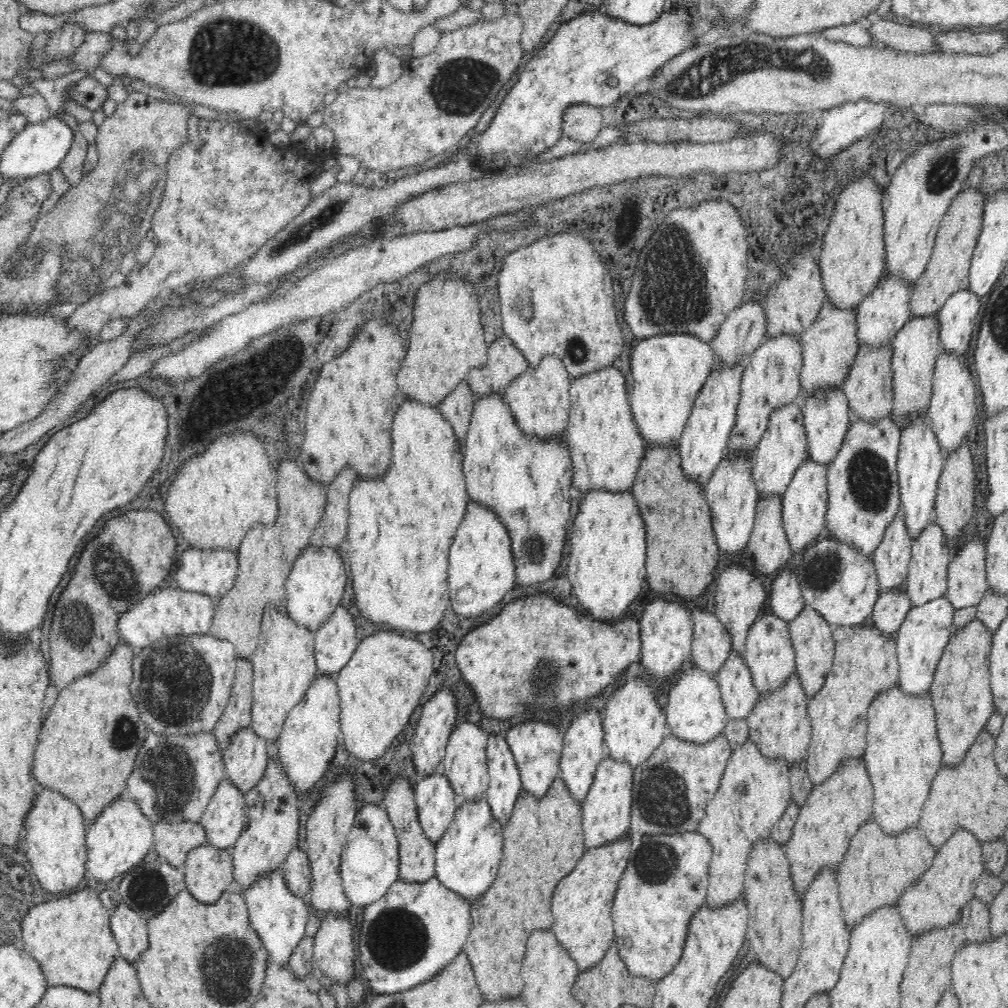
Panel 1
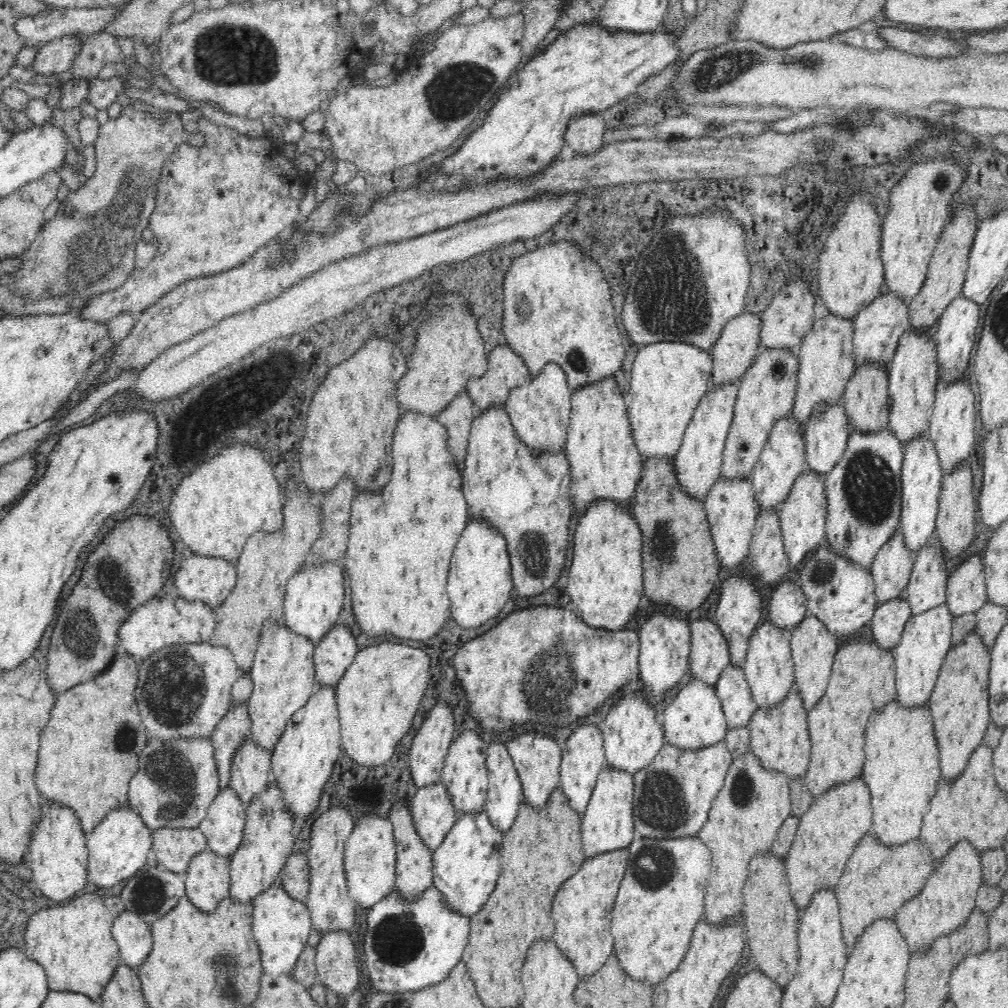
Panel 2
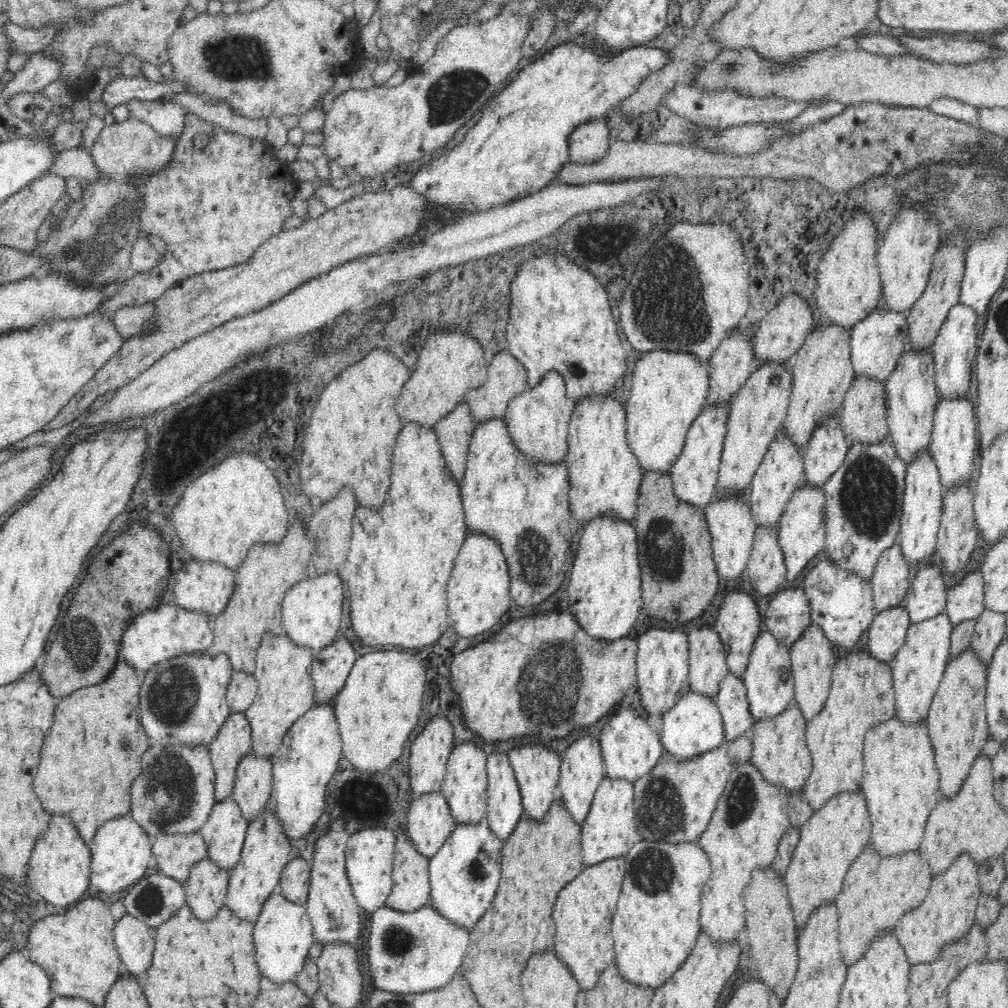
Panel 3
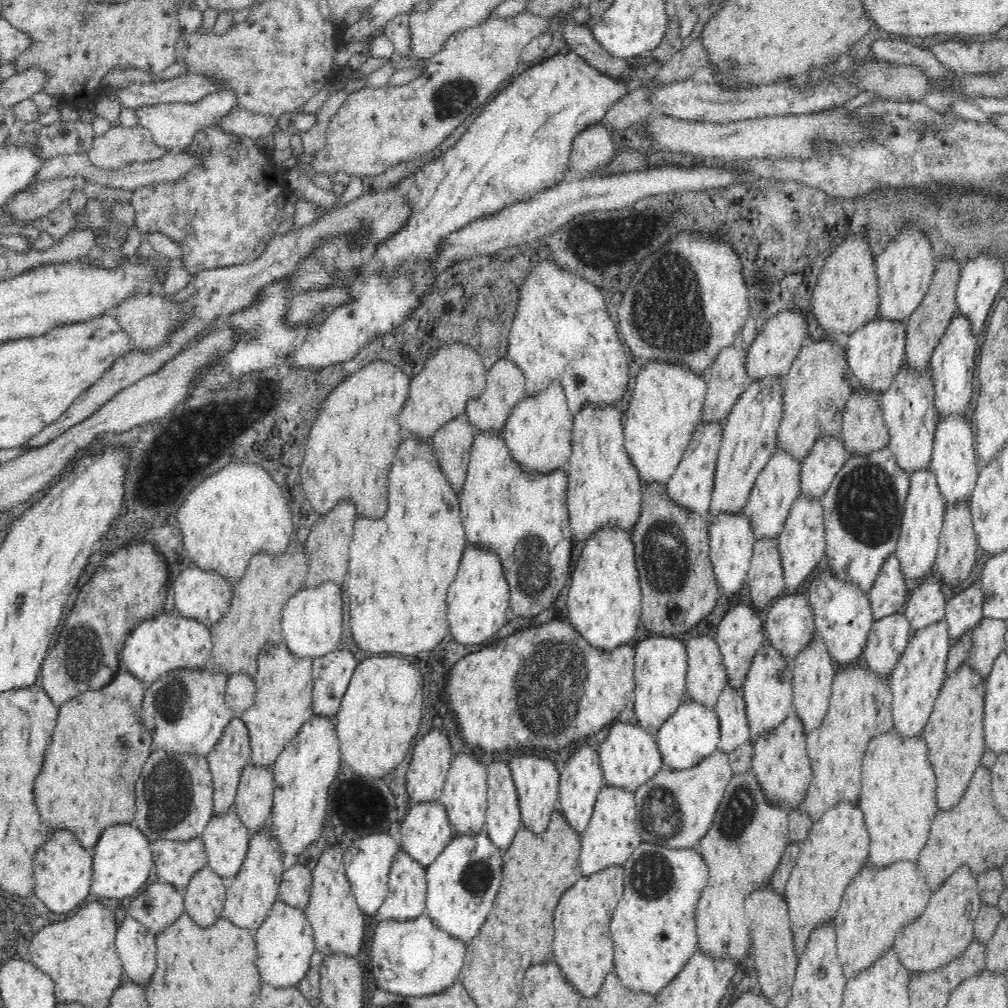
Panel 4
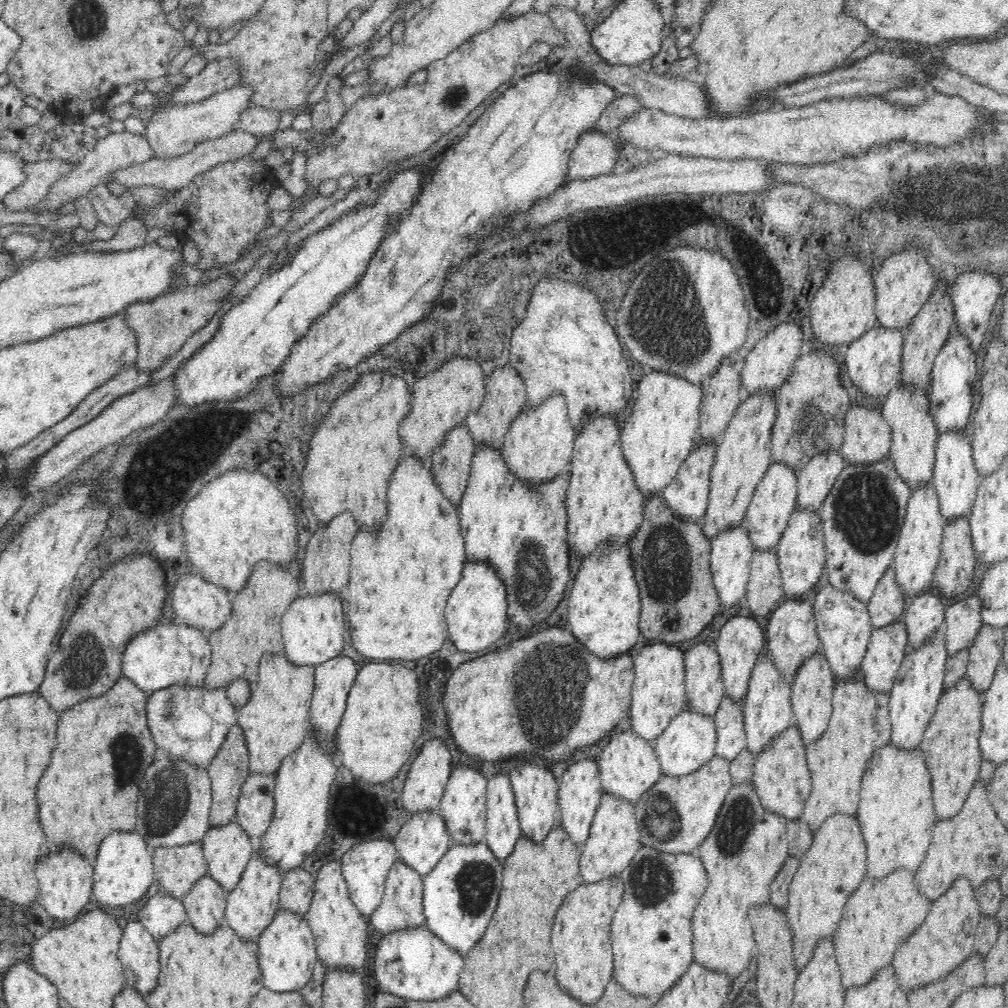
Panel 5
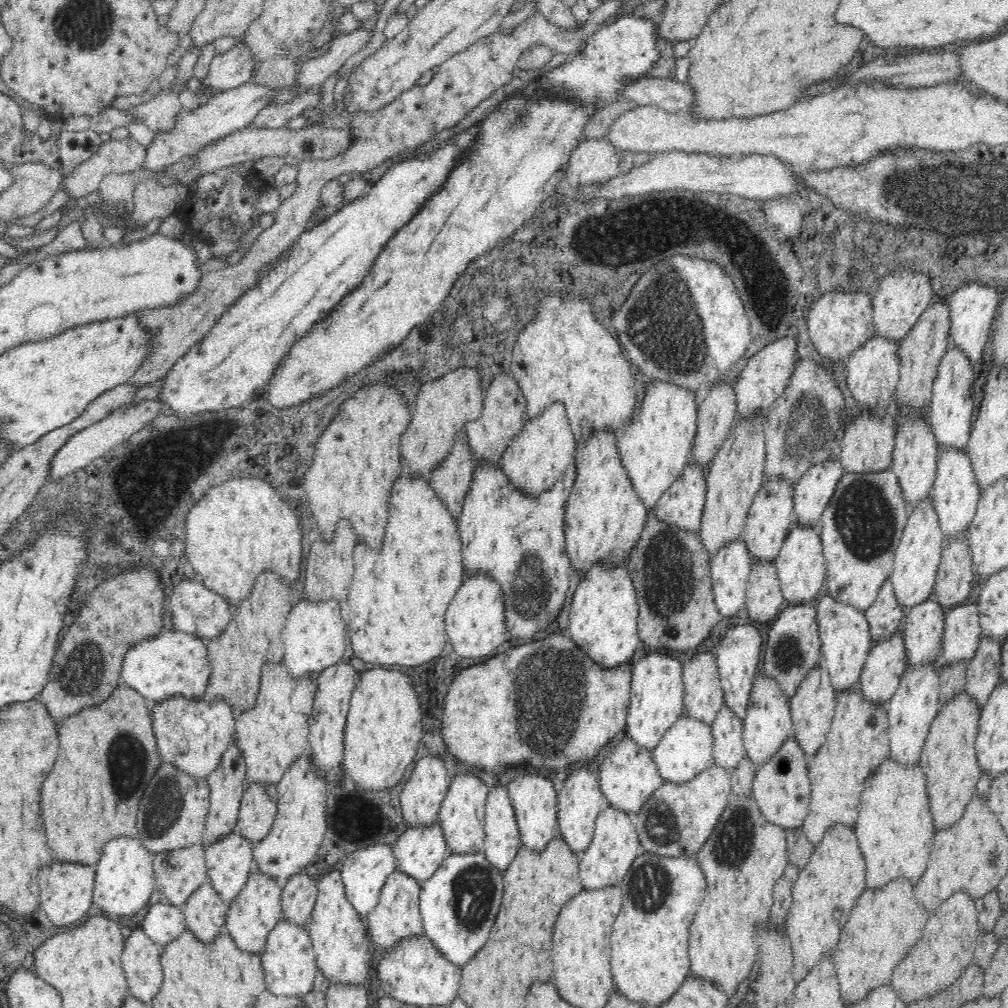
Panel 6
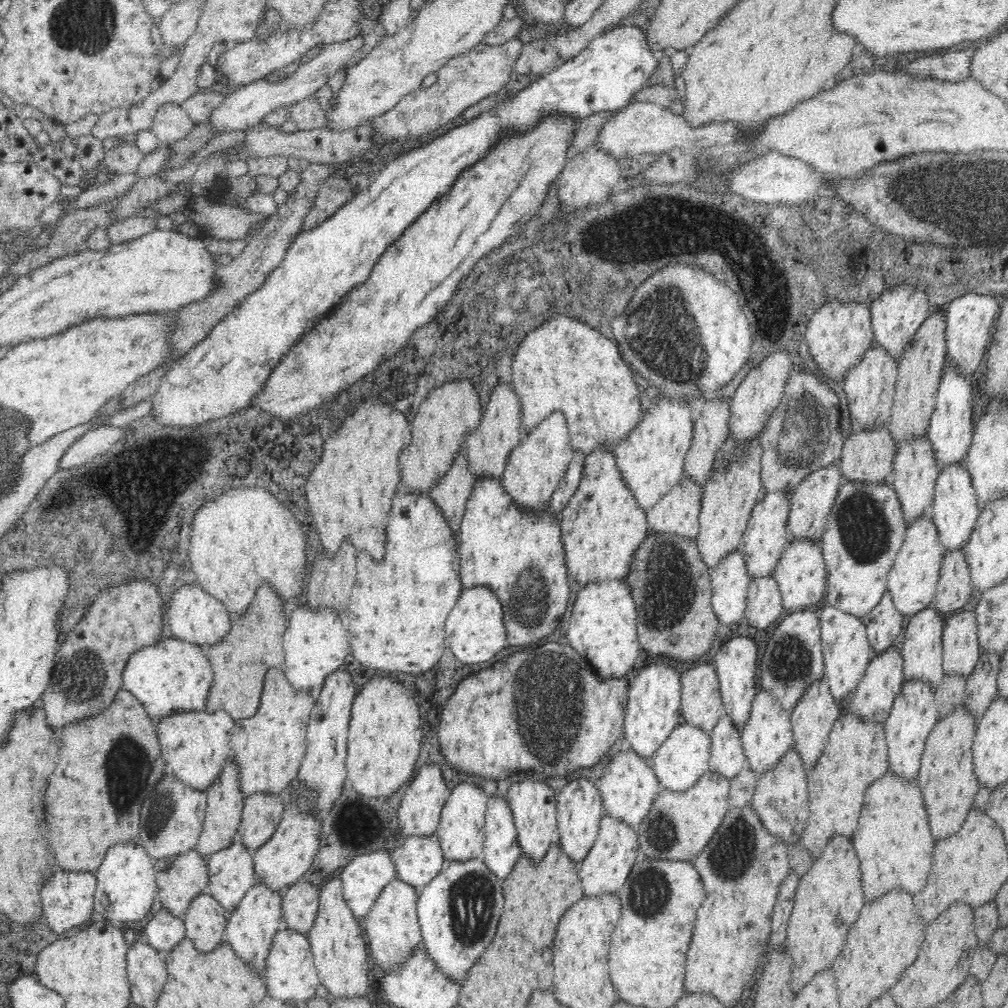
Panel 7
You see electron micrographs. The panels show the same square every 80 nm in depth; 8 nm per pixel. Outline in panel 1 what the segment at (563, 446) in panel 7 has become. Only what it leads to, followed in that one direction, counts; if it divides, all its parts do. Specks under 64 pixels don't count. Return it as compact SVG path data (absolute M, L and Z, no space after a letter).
M544 356L538 366L530 367L508 384L503 398L508 403L518 428L526 436L540 440L564 439L571 408L569 395L571 379L564 363L558 357Z

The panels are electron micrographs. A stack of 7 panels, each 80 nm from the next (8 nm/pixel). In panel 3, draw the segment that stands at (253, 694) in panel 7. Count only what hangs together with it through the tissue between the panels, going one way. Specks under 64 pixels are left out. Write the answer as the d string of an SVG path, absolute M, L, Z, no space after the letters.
M289 516L288 532L282 542L255 543L248 548L242 566L237 570L235 589L220 614L211 618L209 625L214 638L209 648L210 655L224 655L230 658L235 673L254 673L254 658L256 650L262 642L262 636L272 631L276 620L280 620L280 604L288 588L296 582L308 577L312 571L312 554L315 550L315 540L304 529L298 517Z

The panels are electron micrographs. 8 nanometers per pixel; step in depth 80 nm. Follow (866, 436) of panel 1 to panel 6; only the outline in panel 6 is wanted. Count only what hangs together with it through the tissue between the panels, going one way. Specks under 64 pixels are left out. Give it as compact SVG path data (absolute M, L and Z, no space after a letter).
M891 469L882 472L845 473L826 510L820 518L820 535L826 559L825 592L838 602L865 611L878 597L880 586L886 582L893 571L893 558L896 546L902 538L906 520L912 510L903 497L898 477Z

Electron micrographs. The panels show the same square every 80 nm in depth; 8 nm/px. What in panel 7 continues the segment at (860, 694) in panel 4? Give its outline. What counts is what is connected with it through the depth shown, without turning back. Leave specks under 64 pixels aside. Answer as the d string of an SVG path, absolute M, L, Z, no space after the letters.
M840 714L834 722L832 728L832 734L829 735L828 742L824 747L824 754L821 754L822 760L816 764L814 770L810 770L807 773L808 778L808 790L810 790L810 818L808 822L804 824L804 830L802 832L802 843L810 850L812 858L818 858L828 840L836 834L842 834L842 836L848 836L852 838L856 828L858 828L858 818L860 818L860 810L862 810L862 804L864 804L864 794L868 790L868 786L882 778L888 770L888 754L886 754L886 740L884 740L884 726L882 724L868 724L868 722L862 722L862 720L856 720L856 718L850 718L852 714Z

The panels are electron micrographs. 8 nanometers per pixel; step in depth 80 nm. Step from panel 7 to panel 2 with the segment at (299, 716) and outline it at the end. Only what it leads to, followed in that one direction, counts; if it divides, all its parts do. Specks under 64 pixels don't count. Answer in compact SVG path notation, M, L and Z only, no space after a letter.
M272 620L264 622L260 636L256 662L249 673L254 689L246 705L251 721L250 737L264 750L272 751L292 714L300 710L318 688L313 662L315 645L306 637L294 634L287 626L282 628L274 624Z

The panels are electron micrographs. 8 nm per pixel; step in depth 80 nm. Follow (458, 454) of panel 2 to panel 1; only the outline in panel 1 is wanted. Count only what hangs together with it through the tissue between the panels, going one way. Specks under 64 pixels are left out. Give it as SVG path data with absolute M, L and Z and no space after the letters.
M466 379L462 380L436 407L452 425L462 450L465 444L469 422L472 416L476 394L471 391Z

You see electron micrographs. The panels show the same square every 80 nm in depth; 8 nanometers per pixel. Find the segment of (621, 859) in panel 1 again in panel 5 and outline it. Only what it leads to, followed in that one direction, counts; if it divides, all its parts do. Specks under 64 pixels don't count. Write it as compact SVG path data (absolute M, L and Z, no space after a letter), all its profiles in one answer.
M620 875L610 876L608 880L596 882L596 884L582 884L572 894L568 894L568 898L564 900L564 904L560 906L560 910L556 914L554 928L552 928L552 950L554 950L554 958L556 958L556 978L566 994L574 996L576 1000L580 1000L584 1004L596 1004L606 990L606 984L612 978L613 950L612 944L610 944L610 928L616 909L622 902L623 892Z

